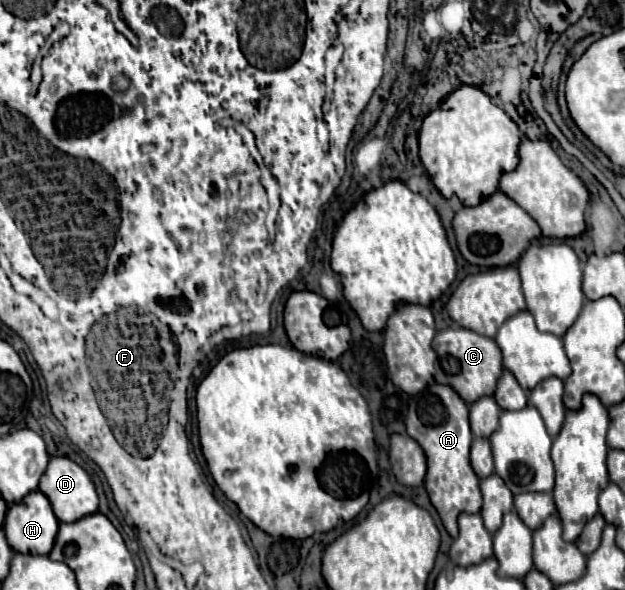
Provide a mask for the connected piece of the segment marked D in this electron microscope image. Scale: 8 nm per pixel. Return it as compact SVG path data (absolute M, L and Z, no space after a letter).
M53 456L49 460L47 470L41 476L39 490L49 498L51 506L55 506L53 512L55 512L59 522L75 522L83 516L89 516L89 514L97 512L97 506L99 506L99 498L97 498L97 492L95 492L95 486L91 482L89 474L65 456Z

